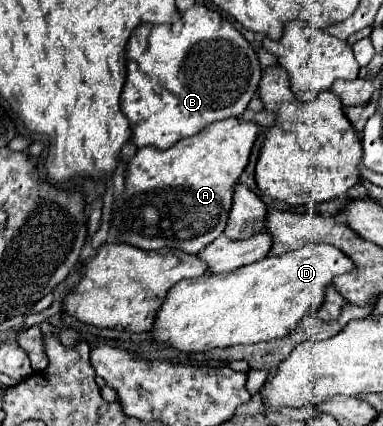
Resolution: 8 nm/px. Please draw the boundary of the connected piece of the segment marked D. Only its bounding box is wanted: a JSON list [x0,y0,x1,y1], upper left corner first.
[153,232,355,352]

